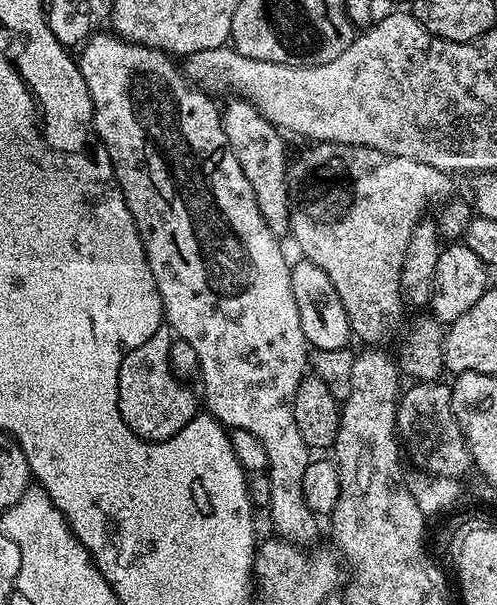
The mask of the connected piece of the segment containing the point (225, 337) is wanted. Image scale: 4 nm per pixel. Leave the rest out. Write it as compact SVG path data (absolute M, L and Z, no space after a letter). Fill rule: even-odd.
M99 31L82 46L78 54L77 64L85 79L85 87L89 87L91 96L91 111L95 133L107 149L109 159L115 168L115 182L125 195L125 203L133 215L133 223L139 232L143 250L149 263L149 271L153 271L153 279L157 283L157 291L161 295L163 317L170 326L176 338L187 340L197 351L200 361L201 384L203 383L202 400L207 400L206 412L214 417L220 425L228 430L244 429L257 435L267 452L267 468L265 470L271 481L271 525L275 528L274 536L280 541L291 545L307 547L319 537L320 518L308 507L303 498L303 480L305 467L313 460L312 450L307 448L305 439L301 439L301 431L297 431L297 419L293 419L293 395L297 395L297 387L309 369L309 346L301 331L301 315L297 315L297 303L293 299L291 286L291 265L283 254L280 238L265 223L261 211L257 207L257 199L253 195L253 187L249 187L249 179L245 179L245 171L241 171L241 163L237 163L237 155L233 155L233 147L229 147L229 139L225 139L225 127L220 106L215 106L210 96L192 85L172 58L159 49L135 45L112 35L110 32Z

